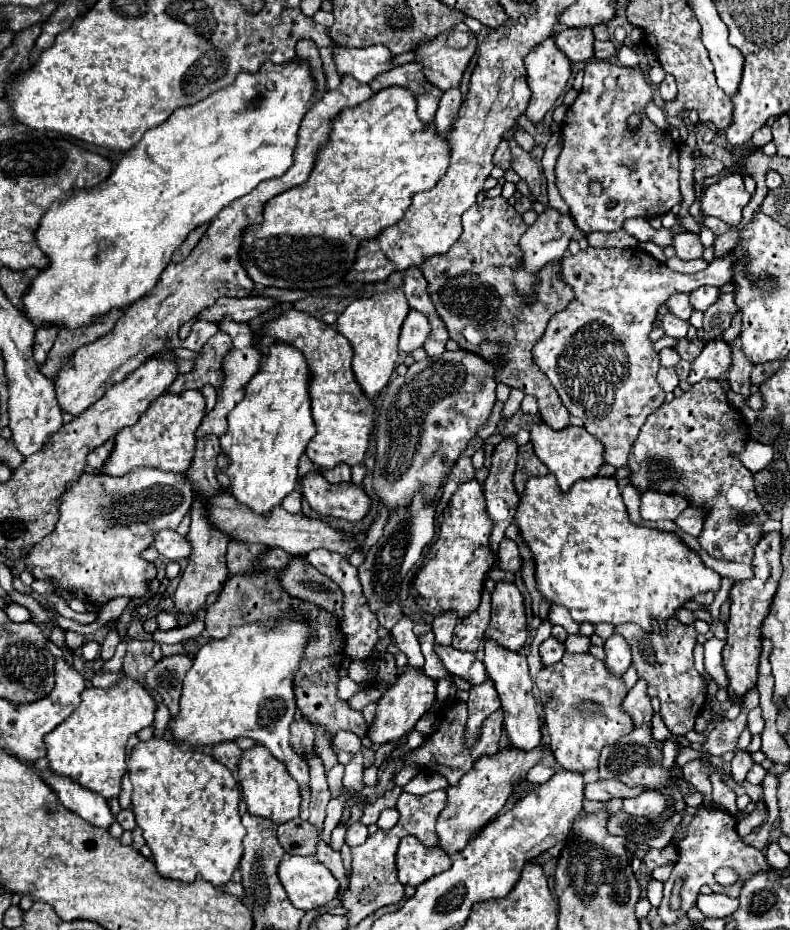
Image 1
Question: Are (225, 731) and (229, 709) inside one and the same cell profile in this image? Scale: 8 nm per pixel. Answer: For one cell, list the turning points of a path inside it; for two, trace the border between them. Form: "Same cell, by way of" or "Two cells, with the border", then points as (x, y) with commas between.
Same cell, by way of (236, 731)

